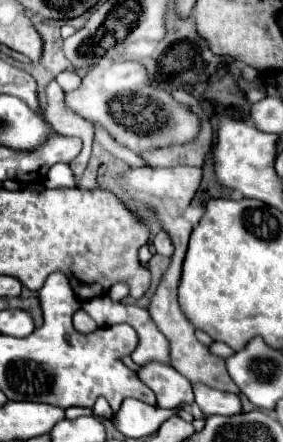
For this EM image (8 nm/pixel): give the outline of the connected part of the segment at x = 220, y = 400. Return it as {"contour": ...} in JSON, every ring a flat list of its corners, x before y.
{"contour":[[195,385,195,403,205,415,237,415,241,413,241,401,233,393,221,393,205,385]]}

